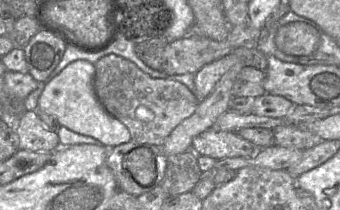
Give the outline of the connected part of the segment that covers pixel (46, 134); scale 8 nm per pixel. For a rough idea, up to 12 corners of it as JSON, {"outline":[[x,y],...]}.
{"outline":[[27,110],[16,128],[18,146],[34,152],[61,147],[57,132]]}

